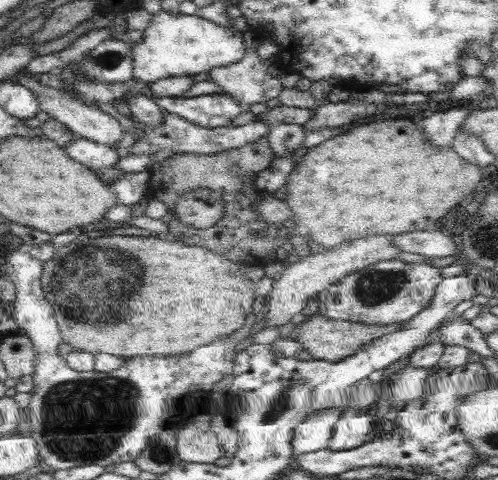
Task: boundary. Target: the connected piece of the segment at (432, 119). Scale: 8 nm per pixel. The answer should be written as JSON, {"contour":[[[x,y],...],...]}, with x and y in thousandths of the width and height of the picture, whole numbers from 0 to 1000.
{"contour":[[[912,223],[896,231],[876,233],[851,250],[851,279],[867,304],[904,308],[912,279],[920,275],[924,256],[946,240],[944,227]]]}

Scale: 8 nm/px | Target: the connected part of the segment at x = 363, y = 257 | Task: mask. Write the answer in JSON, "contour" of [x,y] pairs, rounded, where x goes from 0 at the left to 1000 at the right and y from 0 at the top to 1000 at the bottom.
{"contour":[[[761,490],[715,500],[699,500],[667,517],[637,519],[622,533],[586,548],[550,583],[546,606],[538,613],[538,633],[532,635],[532,683],[570,679],[588,658],[606,650],[622,621],[631,621],[645,606],[677,592],[691,575],[735,558],[769,542],[787,542],[801,529],[789,510],[787,490]]]}

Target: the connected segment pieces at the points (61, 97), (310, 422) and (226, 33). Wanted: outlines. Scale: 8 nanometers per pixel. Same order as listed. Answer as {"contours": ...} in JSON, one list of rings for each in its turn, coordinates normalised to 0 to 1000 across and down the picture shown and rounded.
{"contours":[[[[40,154],[40,158],[32,158],[32,163],[26,165],[28,171],[58,183],[72,198],[80,233],[92,233],[104,248],[122,254],[133,267],[143,271],[145,279],[213,304],[229,304],[243,294],[245,277],[249,277],[245,260],[221,238],[199,227],[193,217],[173,217],[161,210],[161,206],[145,202],[145,198],[133,194],[133,190],[84,177],[76,160],[68,167],[64,158]]],[[[655,850],[639,854],[610,873],[590,892],[584,919],[586,954],[659,935],[675,877],[691,850]]],[[[325,19],[305,31],[287,67],[285,85],[263,96],[265,158],[281,171],[303,173],[325,163],[390,158],[442,135],[470,133],[494,113],[486,71],[468,69],[460,56],[446,58],[394,31],[353,31]]]]}

